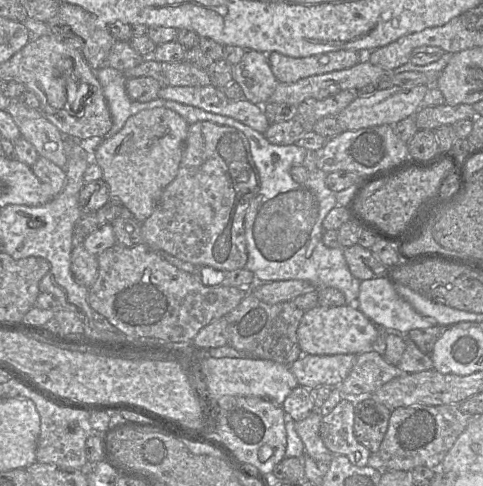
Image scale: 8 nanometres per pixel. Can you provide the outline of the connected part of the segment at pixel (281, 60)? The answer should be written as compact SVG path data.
M342 49L306 57L293 57L279 52L267 53L266 56L279 83L295 83L309 76L350 68L360 62L365 53Z

